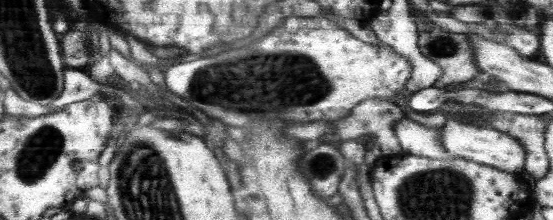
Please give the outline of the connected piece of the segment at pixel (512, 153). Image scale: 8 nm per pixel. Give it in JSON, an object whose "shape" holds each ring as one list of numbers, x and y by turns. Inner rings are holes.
{"shape":[[452,114,446,117,442,127,442,148,448,151,450,155,460,155,468,160,496,167,498,170,504,170,511,173,519,174,526,168,527,149,512,135,504,133,488,126,474,126,469,123,460,123]]}

